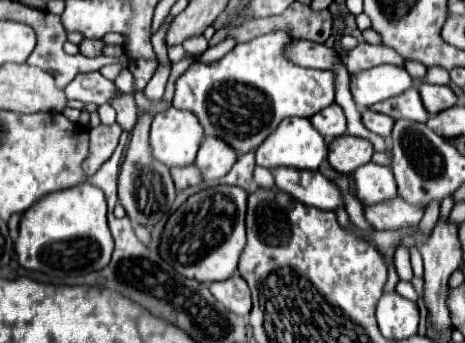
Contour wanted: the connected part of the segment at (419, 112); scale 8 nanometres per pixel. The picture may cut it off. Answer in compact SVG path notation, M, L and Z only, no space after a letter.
M408 89L406 93L402 93L402 97L394 97L390 101L376 103L368 109L384 113L384 115L392 117L394 121L398 121L398 119L408 119L408 121L416 121L416 123L428 121L428 111L424 109L416 89Z

